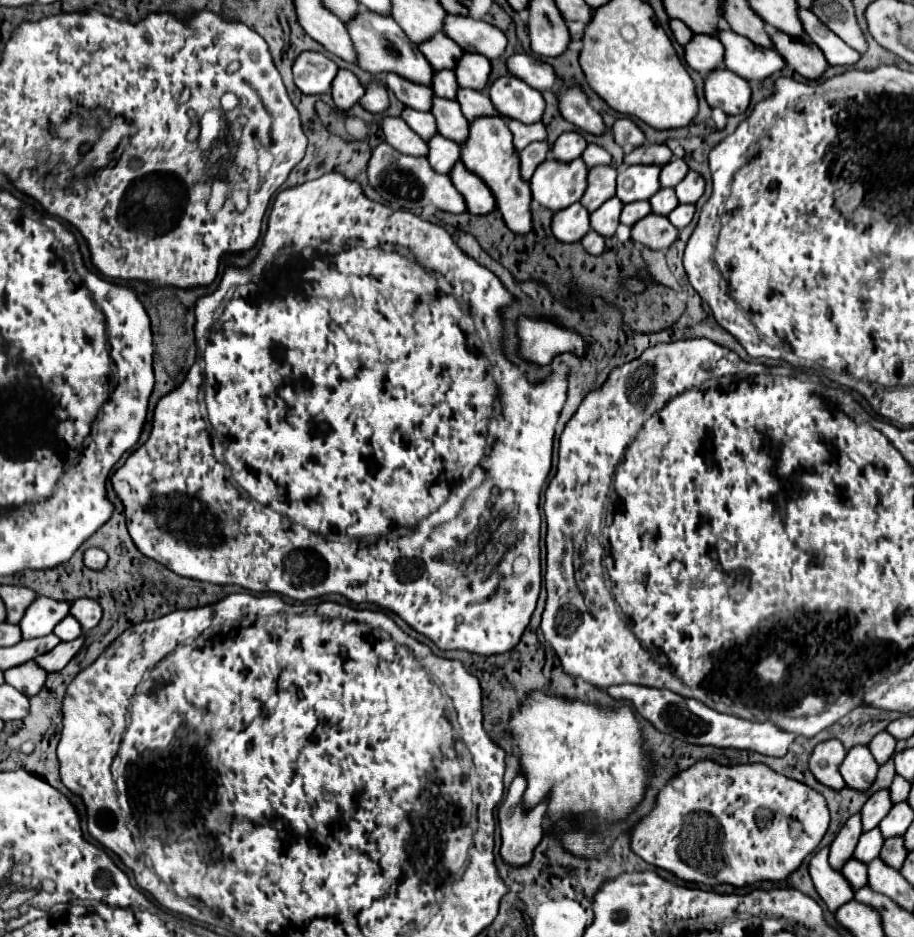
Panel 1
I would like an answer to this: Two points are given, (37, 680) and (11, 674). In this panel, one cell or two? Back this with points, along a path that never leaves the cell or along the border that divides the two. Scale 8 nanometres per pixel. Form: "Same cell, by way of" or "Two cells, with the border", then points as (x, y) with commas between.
Same cell, by way of (24, 678)

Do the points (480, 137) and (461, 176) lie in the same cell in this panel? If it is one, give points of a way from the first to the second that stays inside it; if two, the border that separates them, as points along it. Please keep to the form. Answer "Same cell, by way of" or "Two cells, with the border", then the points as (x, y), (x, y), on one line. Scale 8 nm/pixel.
Two cells, with the border (460, 162), (463, 162), (469, 171), (475, 172), (481, 177), (487, 184), (487, 187), (492, 189), (497, 204), (496, 210)

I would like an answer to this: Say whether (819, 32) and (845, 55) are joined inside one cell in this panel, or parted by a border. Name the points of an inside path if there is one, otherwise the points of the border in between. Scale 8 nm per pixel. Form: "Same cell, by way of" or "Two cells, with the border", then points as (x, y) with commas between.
Same cell, by way of (829, 46)

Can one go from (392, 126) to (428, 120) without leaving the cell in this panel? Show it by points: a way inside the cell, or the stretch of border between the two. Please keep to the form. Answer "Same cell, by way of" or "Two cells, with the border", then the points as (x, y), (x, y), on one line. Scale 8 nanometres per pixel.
Two cells, with the border (401, 116), (402, 120), (406, 121), (407, 125), (410, 125), (411, 129), (415, 130), (415, 133), (418, 133), (426, 142), (428, 142)

